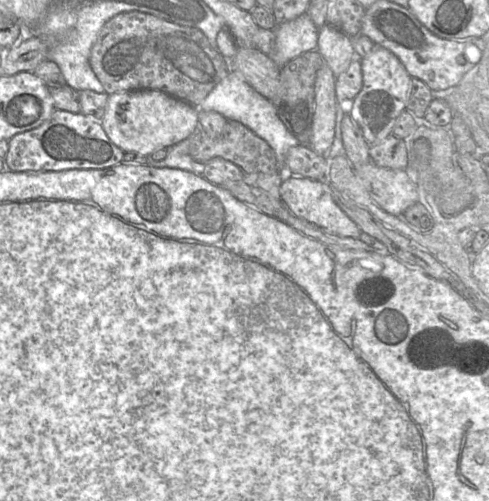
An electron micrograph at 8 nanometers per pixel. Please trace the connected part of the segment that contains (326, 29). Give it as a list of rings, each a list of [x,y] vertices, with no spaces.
[[[329,24],[319,29],[317,51],[336,78],[355,58],[352,38]]]

